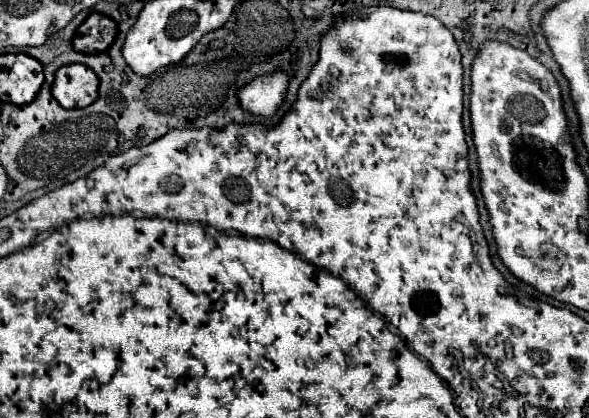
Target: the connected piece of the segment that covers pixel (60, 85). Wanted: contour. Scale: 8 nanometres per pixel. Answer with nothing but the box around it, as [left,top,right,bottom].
[53,64,99,108]

